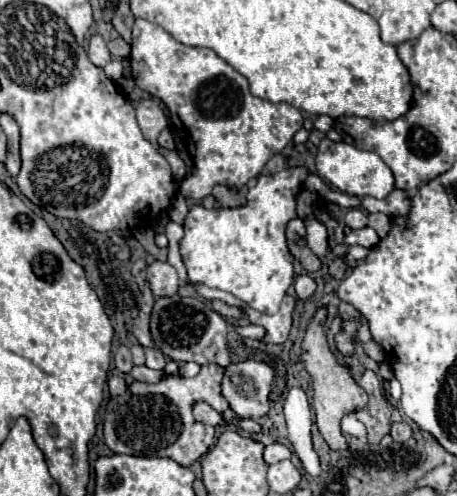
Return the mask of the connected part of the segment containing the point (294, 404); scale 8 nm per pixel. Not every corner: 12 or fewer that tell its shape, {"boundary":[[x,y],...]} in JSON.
{"boundary":[[302,389],[284,401],[290,443],[312,477],[322,473],[312,447],[310,405]]}

